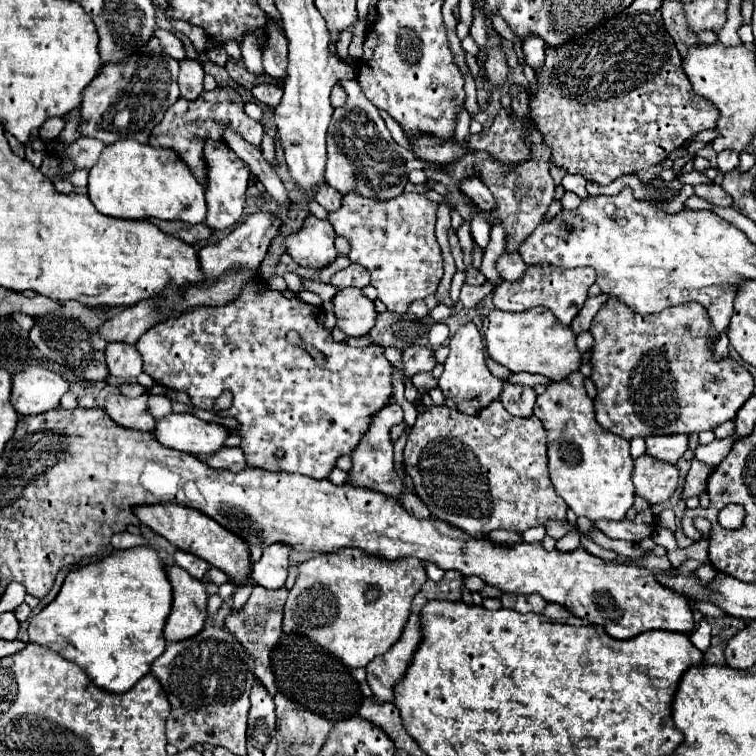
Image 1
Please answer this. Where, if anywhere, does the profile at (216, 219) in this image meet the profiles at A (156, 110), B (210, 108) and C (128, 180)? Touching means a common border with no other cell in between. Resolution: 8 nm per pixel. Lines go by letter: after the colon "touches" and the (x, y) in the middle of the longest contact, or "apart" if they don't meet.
A: apart
B: touches (204, 159)
C: touches (205, 203)

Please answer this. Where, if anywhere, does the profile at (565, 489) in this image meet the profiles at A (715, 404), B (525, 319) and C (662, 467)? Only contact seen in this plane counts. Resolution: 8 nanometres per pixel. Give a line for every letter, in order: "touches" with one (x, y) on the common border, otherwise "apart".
A: touches (604, 427)
B: touches (561, 380)
C: touches (631, 478)

